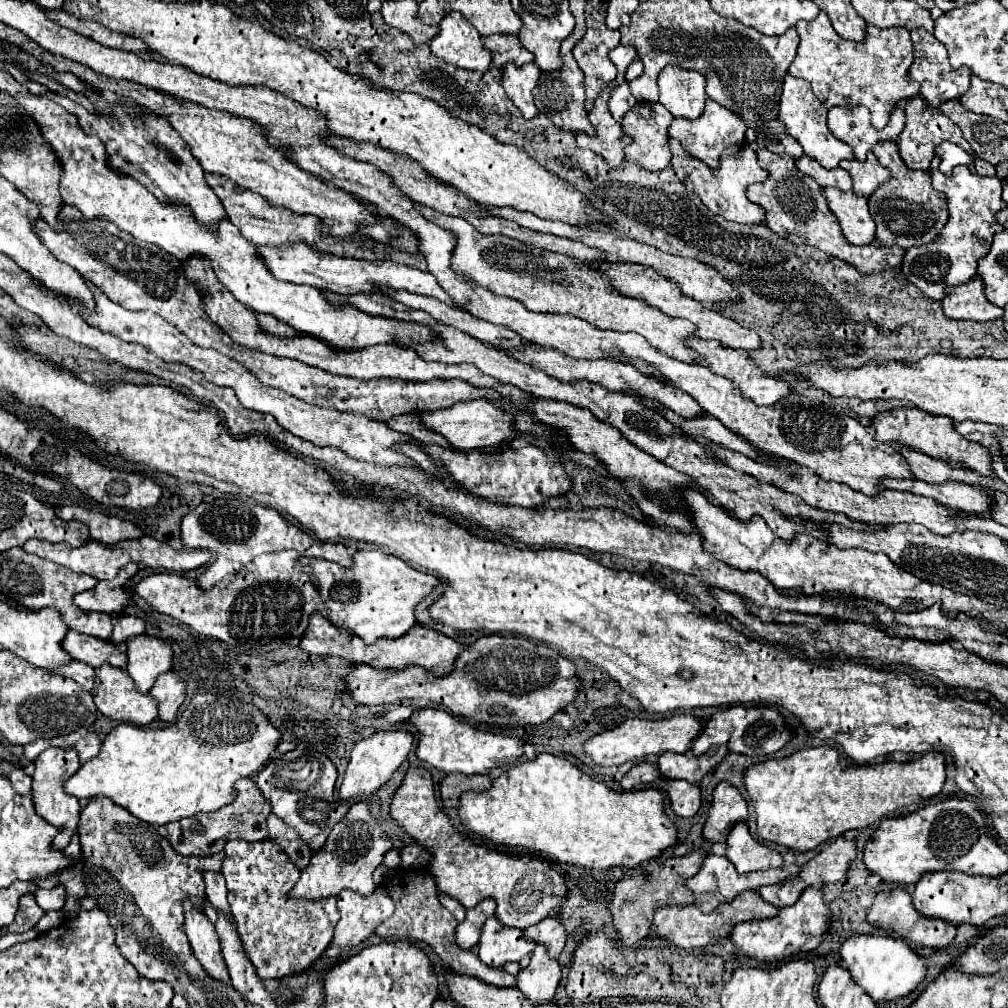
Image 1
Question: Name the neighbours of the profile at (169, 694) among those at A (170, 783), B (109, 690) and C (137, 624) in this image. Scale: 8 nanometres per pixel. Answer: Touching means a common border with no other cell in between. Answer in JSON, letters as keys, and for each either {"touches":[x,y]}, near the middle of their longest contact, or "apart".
{"A":{"touches":[178,715]},"B":{"touches":[158,702]},"C":"apart"}

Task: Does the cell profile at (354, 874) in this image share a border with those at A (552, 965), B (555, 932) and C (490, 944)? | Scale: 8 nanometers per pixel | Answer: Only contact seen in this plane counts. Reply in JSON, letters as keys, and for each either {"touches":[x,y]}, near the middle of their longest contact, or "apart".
{"A":"apart","B":"apart","C":"apart"}

